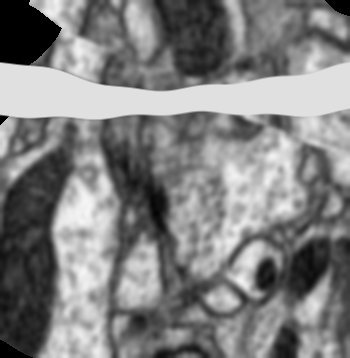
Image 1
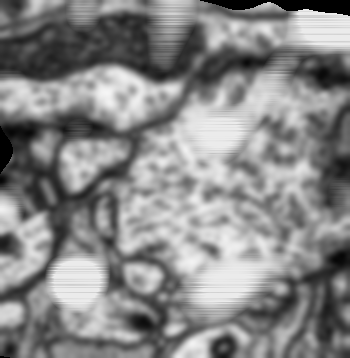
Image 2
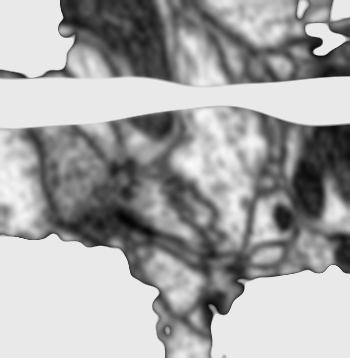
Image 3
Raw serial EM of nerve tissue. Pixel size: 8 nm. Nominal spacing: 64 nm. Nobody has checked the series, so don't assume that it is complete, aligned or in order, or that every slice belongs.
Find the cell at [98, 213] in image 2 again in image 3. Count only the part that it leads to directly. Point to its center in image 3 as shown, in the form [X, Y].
[270, 254]

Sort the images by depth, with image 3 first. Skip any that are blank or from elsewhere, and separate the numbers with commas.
3, 1, 2

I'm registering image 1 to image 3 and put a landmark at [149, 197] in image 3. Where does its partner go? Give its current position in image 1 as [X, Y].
[189, 190]

